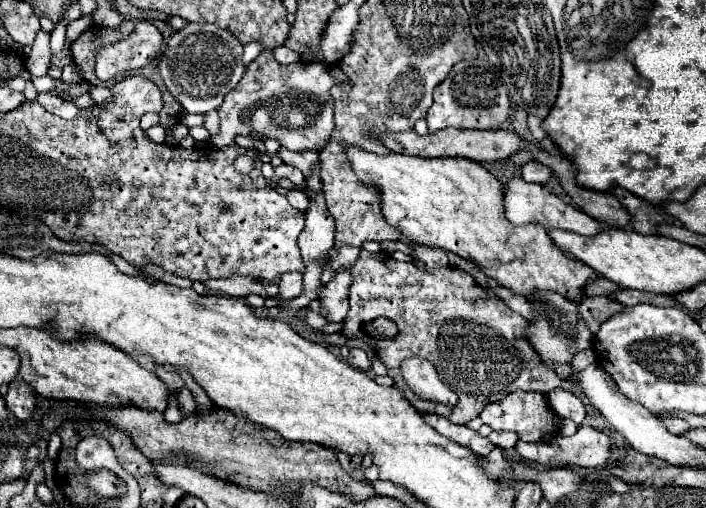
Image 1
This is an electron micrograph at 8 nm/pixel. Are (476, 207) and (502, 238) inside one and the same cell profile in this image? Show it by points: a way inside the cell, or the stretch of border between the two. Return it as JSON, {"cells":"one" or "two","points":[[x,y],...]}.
{"cells":"one","points":[[488,222]]}

